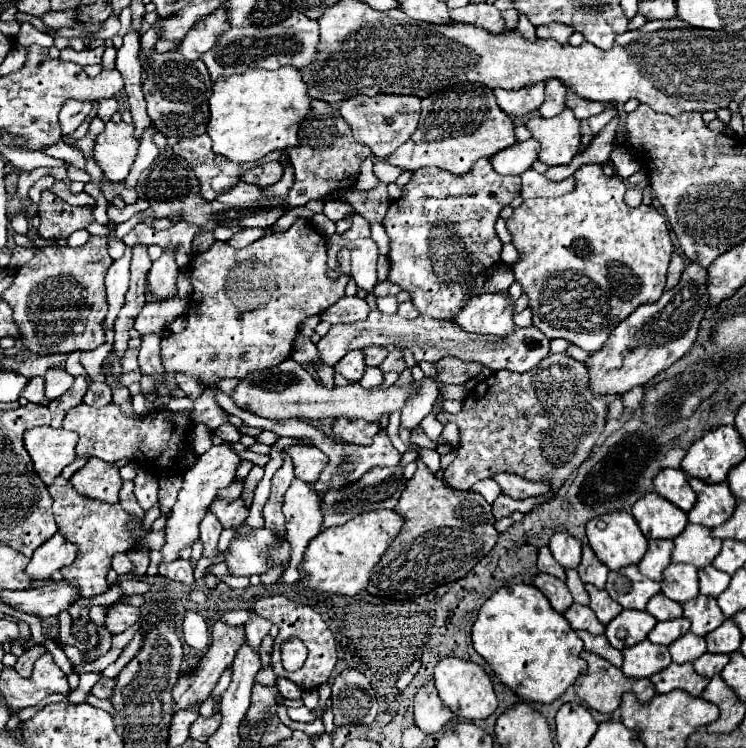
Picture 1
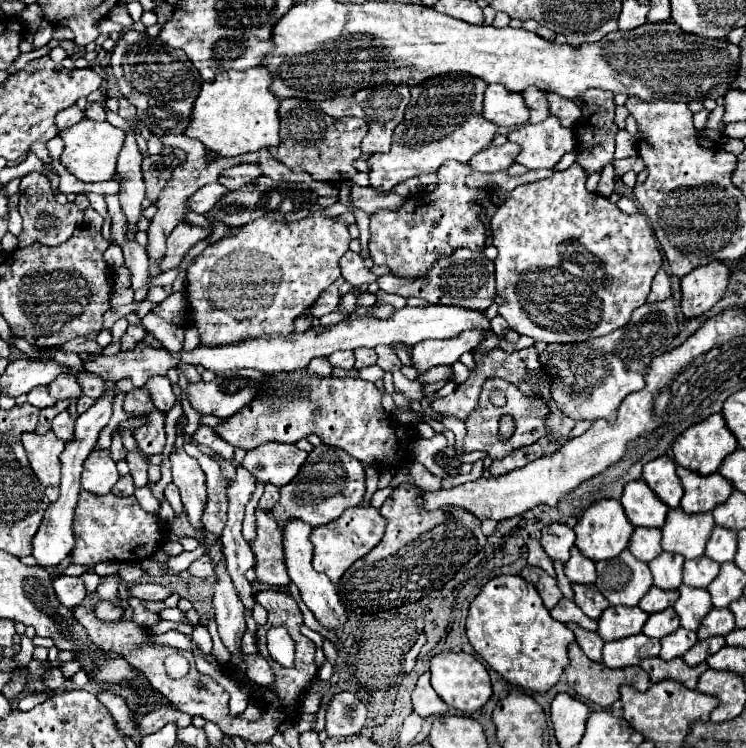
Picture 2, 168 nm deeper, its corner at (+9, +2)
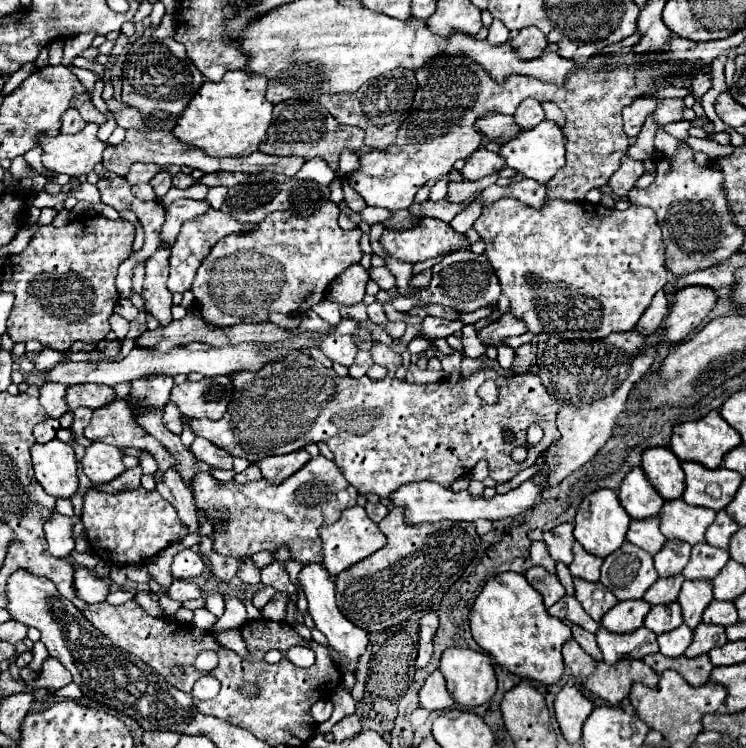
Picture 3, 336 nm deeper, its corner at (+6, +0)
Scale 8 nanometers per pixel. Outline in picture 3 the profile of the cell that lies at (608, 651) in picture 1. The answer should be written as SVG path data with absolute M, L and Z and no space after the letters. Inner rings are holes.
M569 624L569 626L571 626L571 630L573 630L573 640L575 640L593 660L603 660L601 650L599 650L597 640L595 640L595 634L585 632L583 628L579 628L579 626L575 626L575 624Z

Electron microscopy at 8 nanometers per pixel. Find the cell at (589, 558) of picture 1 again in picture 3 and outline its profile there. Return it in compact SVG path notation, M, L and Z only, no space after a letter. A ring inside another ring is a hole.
M579 542L573 544L573 554L575 554L575 560L569 566L571 574L575 578L583 578L587 582L599 582L599 568L603 564L603 558L585 552Z

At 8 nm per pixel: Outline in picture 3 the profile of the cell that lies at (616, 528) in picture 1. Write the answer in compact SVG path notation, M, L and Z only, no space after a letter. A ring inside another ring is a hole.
M597 490L589 496L585 496L585 500L581 502L577 516L575 516L575 538L577 542L591 552L593 556L609 556L611 552L615 552L617 548L623 546L623 542L627 540L627 528L631 524L631 518L627 516L625 508L619 504L619 498L613 490Z

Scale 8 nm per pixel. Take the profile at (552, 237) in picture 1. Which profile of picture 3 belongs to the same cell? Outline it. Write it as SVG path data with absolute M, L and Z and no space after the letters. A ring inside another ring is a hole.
M501 198L491 206L483 208L483 214L477 218L473 228L479 232L479 236L485 240L485 256L489 258L491 266L495 268L497 278L501 280L503 294L511 302L511 312L517 320L521 320L527 326L529 334L549 334L559 336L563 340L597 340L605 338L611 332L627 332L633 330L647 306L651 304L651 298L657 290L661 290L667 282L667 268L665 268L665 246L661 240L661 228L657 226L655 212L645 206L631 206L625 212L619 212L615 208L605 208L601 204L589 204L589 202L567 202L567 200L551 200L547 198L539 210L515 200L515 198Z

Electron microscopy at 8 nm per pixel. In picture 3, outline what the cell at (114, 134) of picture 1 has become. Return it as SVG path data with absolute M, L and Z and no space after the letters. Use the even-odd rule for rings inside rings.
M89 122L81 132L71 136L41 136L37 144L43 148L43 166L53 172L69 174L71 178L87 176L93 172L93 166L103 160L103 150L109 148L107 142L97 138L97 132L99 126Z

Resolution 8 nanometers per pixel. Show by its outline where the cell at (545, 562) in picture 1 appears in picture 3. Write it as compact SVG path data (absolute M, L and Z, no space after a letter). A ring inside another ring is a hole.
M533 542L529 552L531 552L531 560L535 566L543 566L547 572L555 574L555 560L549 556L545 542Z

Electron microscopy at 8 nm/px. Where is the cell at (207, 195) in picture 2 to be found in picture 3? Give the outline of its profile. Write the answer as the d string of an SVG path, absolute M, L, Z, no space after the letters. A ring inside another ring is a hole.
M189 198L175 200L167 210L167 220L161 228L161 234L159 234L161 242L173 244L179 234L179 228L185 220L193 220L209 210L211 210L211 204L207 200L189 200Z

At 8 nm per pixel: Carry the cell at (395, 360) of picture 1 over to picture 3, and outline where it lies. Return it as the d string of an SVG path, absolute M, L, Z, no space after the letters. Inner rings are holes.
M375 344L373 348L371 348L371 354L373 354L373 362L375 364L379 364L379 366L383 366L383 368L387 368L387 370L397 370L399 366L401 366L401 356L399 354L395 354L389 346L385 346L385 344Z

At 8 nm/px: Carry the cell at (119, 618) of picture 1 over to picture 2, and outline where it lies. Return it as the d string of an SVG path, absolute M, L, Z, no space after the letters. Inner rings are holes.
M106 576L98 584L98 596L112 602L118 596L118 586L120 586L120 576Z

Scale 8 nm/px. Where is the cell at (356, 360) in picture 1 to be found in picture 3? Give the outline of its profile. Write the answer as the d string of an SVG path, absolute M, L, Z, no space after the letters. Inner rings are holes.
M331 334L331 336L323 336L321 342L321 352L331 360L331 362L339 362L343 366L351 366L357 354L357 346L353 344L351 336L341 336L341 334Z

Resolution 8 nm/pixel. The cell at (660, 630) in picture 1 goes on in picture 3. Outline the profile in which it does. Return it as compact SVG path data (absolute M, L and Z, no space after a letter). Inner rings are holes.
M677 602L673 604L663 604L663 606L653 606L651 612L645 618L645 626L653 630L655 634L669 632L673 628L679 628L683 624L681 618L681 608Z

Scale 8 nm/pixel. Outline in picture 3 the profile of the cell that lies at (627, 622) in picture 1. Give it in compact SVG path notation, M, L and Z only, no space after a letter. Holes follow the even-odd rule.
M627 600L617 602L601 620L601 626L615 634L627 634L635 632L643 626L643 620L651 606L645 600Z

